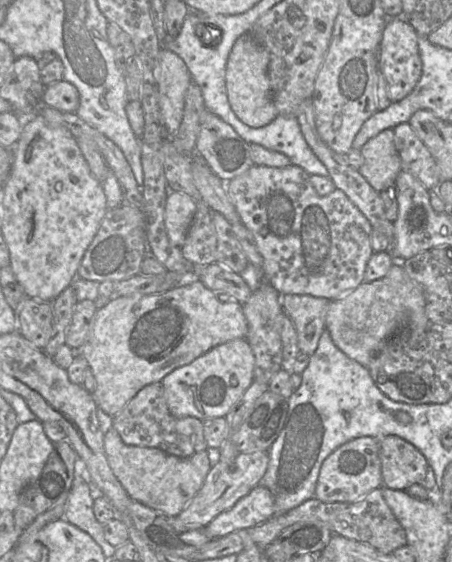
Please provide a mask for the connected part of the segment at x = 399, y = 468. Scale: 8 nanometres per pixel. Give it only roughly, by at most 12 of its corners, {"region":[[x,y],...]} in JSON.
{"region":[[396,435],[380,438],[382,486],[435,490],[426,457]]}

